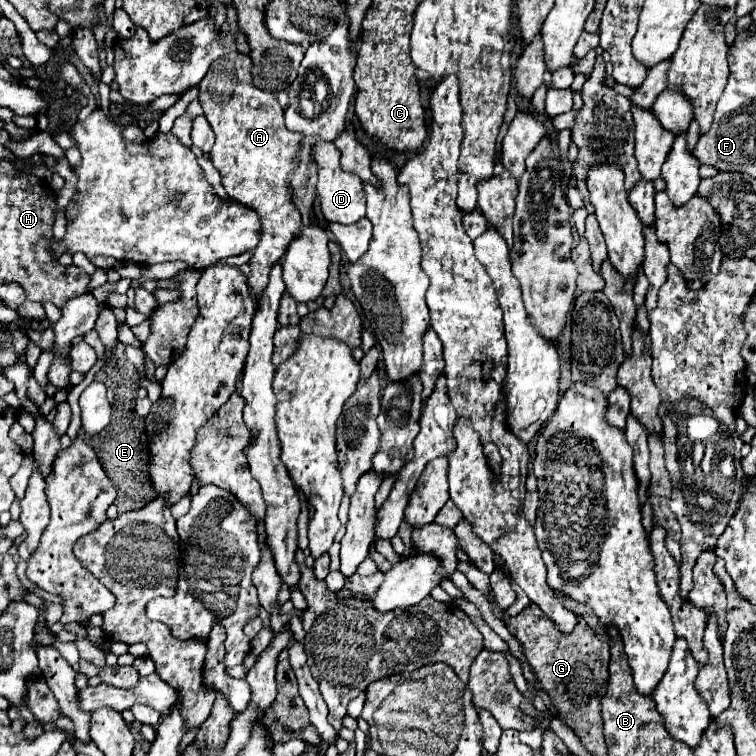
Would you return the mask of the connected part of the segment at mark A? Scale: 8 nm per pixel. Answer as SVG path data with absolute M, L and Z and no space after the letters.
M242 52L220 56L214 64L210 64L208 76L202 84L198 84L198 100L202 104L204 118L216 134L210 160L222 176L222 186L226 188L228 198L254 210L260 218L260 242L252 250L252 258L248 262L248 288L254 298L260 298L268 284L272 266L280 262L288 244L302 232L300 212L294 210L292 192L288 190L294 156L302 136L284 126L284 112L276 96L252 86L250 68L252 60Z

